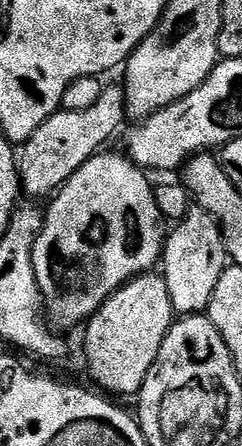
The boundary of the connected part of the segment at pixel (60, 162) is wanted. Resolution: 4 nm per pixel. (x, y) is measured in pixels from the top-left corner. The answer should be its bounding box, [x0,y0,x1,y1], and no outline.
[18,85,128,201]

